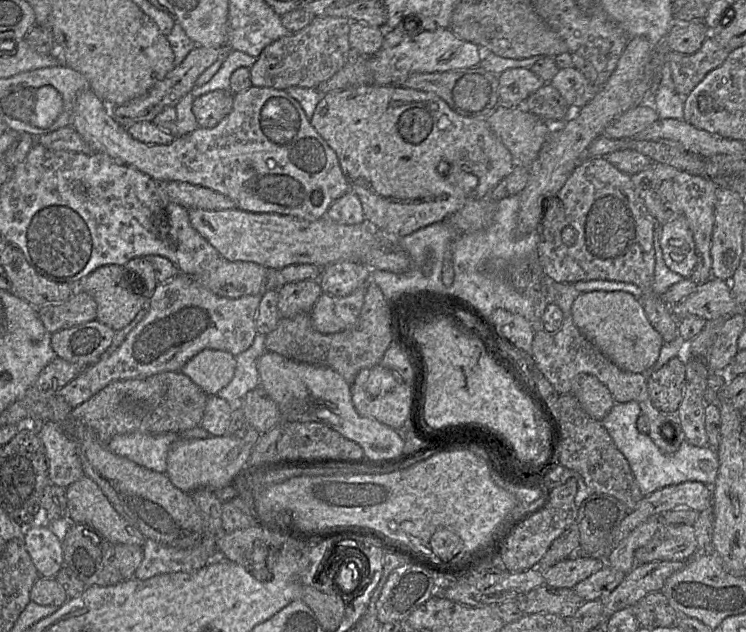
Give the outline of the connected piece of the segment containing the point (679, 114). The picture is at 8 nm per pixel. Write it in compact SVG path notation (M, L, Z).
M664 64L661 72L661 81L654 95L654 110L660 119L683 120L684 98L680 96L672 79L670 65Z

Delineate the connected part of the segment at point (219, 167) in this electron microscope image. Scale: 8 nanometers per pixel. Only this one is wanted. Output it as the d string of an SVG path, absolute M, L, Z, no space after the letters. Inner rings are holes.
M251 86L249 89L234 94L233 107L231 112L221 120L213 128L198 127L194 131L176 137L173 142L169 144L147 144L132 137L126 128L122 127L111 115L109 106L101 100L91 88L82 90L75 101L74 111L71 126L81 135L81 137L96 151L108 155L113 160L133 166L143 173L149 175L155 180L172 180L187 182L189 184L198 185L210 188L214 191L222 193L231 198L236 207L254 213L278 213L282 215L289 215L299 219L314 221L326 215L330 205L346 194L349 191L349 185L341 170L336 153L329 147L326 141L318 134L318 132L310 124L309 118L306 116L300 103L294 99L288 91L275 89L271 87L257 87ZM316 192L321 194L319 199L316 199Z

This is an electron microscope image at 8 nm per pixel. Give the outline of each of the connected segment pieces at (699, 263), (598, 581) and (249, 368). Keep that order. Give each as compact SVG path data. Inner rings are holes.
M652 162L645 170L632 175L631 181L635 192L656 223L663 225L678 216L686 218L693 234L696 254L696 264L689 279L697 285L710 279L712 277L711 238L715 220L716 190L719 185L707 177L694 176L667 164L656 162Z
M607 564L588 578L577 583L573 590L584 602L604 598L625 578L626 573Z
M257 333L252 345L236 355L236 368L232 380L216 395L231 404L238 404L245 395L260 386L258 360L267 351L266 335Z

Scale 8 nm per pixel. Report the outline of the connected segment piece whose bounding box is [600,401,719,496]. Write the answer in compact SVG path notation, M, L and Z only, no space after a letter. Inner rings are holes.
M636 401L615 403L600 422L627 460L642 495L647 496L658 489L686 481L697 481L712 487L719 468L716 449L708 445L694 446L684 440L676 452L664 454L647 434L637 430L636 421L640 414L641 409Z

